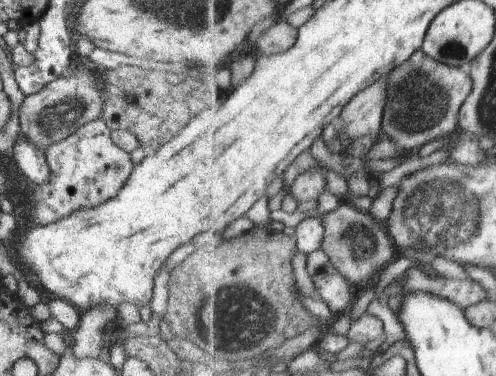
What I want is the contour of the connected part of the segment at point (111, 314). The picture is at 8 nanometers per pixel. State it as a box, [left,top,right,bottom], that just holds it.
[71,303,116,358]

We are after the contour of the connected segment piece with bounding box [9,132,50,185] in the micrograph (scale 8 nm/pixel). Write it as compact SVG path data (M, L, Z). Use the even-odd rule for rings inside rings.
M19 132L9 153L11 154L11 160L17 164L17 168L24 174L27 182L31 180L34 185L48 183L50 176L43 155L30 143L27 143L27 140Z

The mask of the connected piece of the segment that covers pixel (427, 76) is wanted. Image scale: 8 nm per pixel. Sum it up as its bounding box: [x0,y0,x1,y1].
[382,48,473,151]

